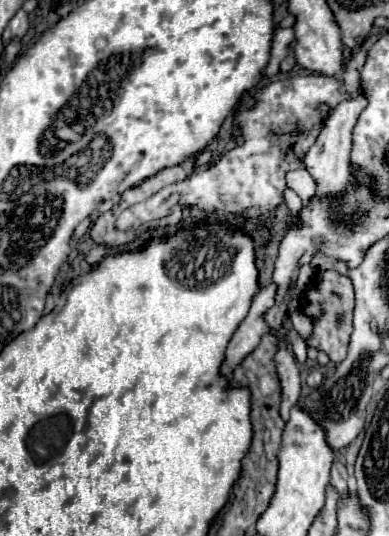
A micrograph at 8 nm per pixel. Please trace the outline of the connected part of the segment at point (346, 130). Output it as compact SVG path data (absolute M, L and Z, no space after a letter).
M360 93L350 101L340 103L332 115L326 119L324 129L318 141L306 153L306 169L316 181L316 195L318 197L344 197L350 185L350 147L352 147L352 127L356 125L358 115L366 107L366 97Z

